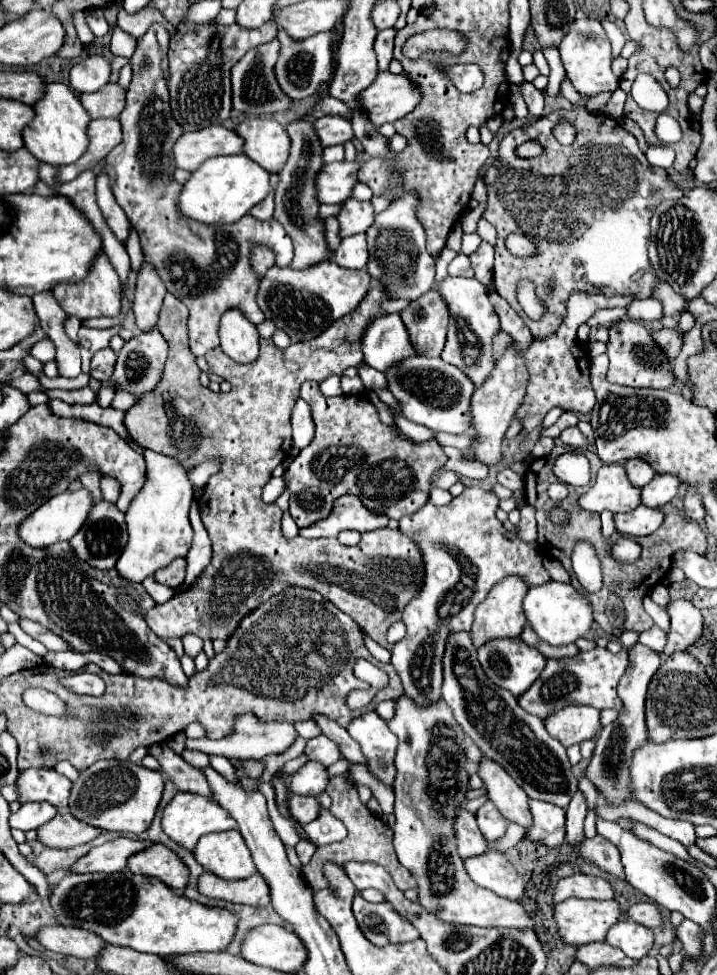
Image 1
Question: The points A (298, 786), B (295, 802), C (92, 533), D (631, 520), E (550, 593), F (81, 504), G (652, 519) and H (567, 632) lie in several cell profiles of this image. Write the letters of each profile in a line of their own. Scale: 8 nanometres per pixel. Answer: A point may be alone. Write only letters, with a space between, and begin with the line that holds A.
A
B
C
D G
E H
F

